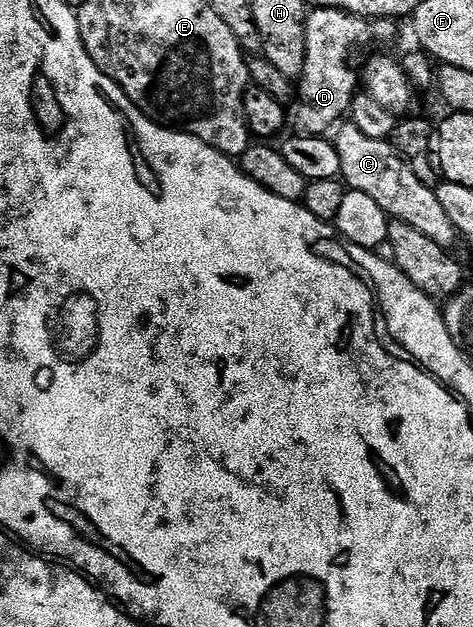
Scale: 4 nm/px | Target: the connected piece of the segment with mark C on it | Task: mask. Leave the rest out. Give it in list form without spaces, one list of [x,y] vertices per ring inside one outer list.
[[[352,124],[339,125],[332,141],[336,152],[340,152],[341,181],[349,189],[372,196],[393,221],[408,224],[416,228],[416,232],[424,232],[424,236],[436,240],[436,244],[450,248],[456,231],[448,212],[444,212],[440,204],[437,189],[424,185],[389,141],[372,140],[372,136],[364,136],[364,132]]]

